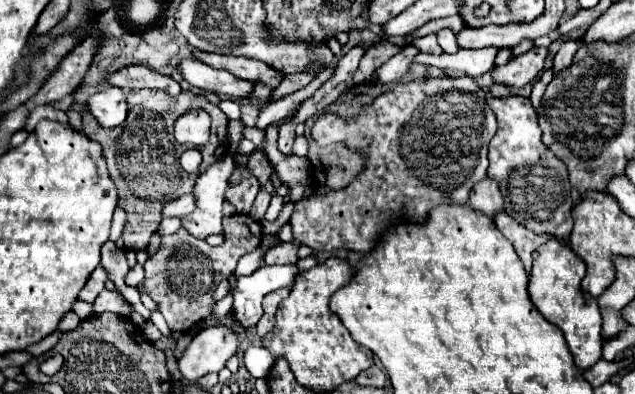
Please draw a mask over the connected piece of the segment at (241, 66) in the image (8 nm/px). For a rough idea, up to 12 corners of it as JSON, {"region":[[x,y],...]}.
{"region":[[194,56],[226,68],[242,80],[268,88],[280,86],[284,74],[274,66],[246,56]]}

